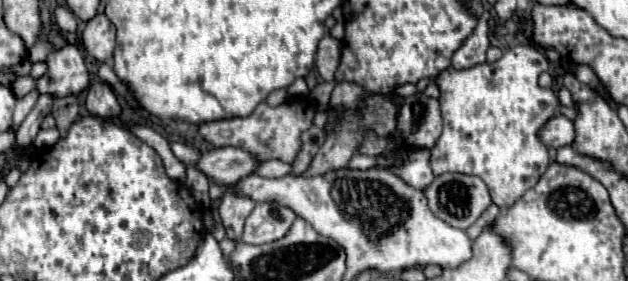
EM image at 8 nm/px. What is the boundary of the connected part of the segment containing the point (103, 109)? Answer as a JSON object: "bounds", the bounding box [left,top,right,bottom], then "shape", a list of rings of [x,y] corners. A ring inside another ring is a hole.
{"bounds":[86,81,120,119],"shape":[[[104,81],[92,83],[86,93],[86,109],[90,115],[102,117],[102,119],[114,119],[120,115],[118,99],[112,91],[112,87]]]}

